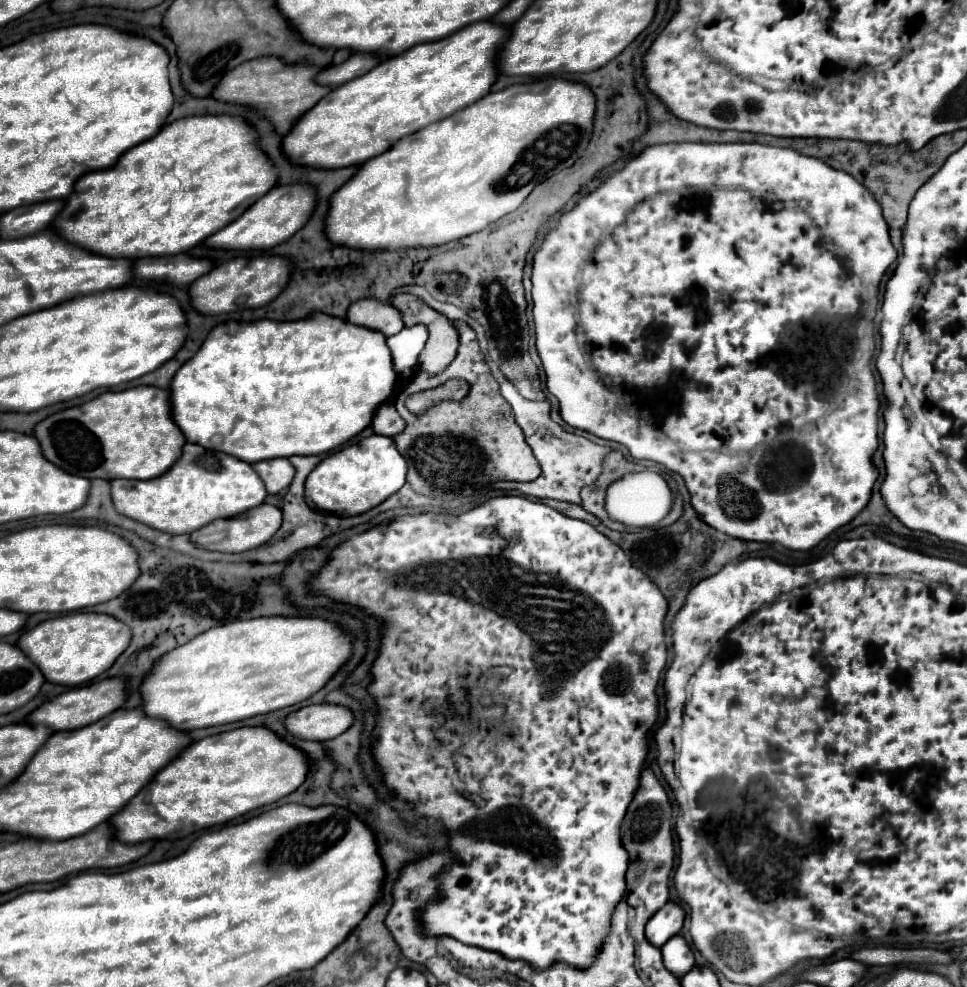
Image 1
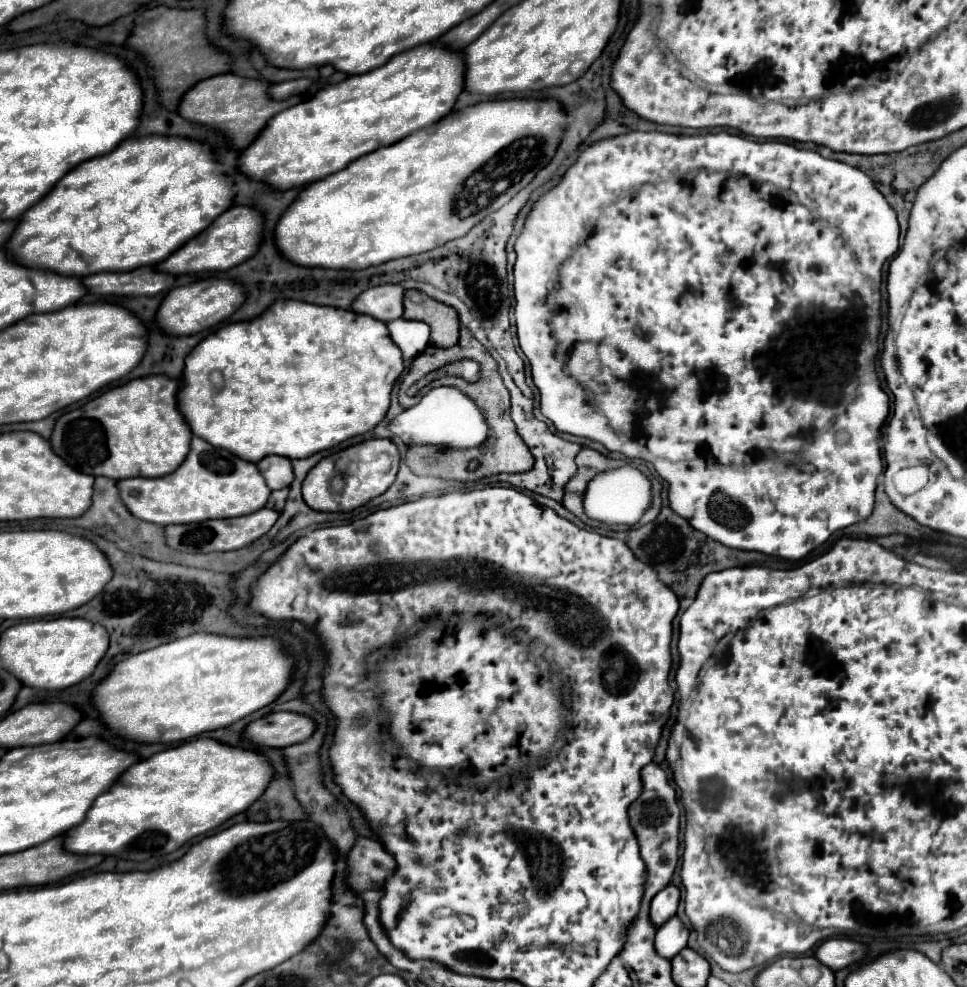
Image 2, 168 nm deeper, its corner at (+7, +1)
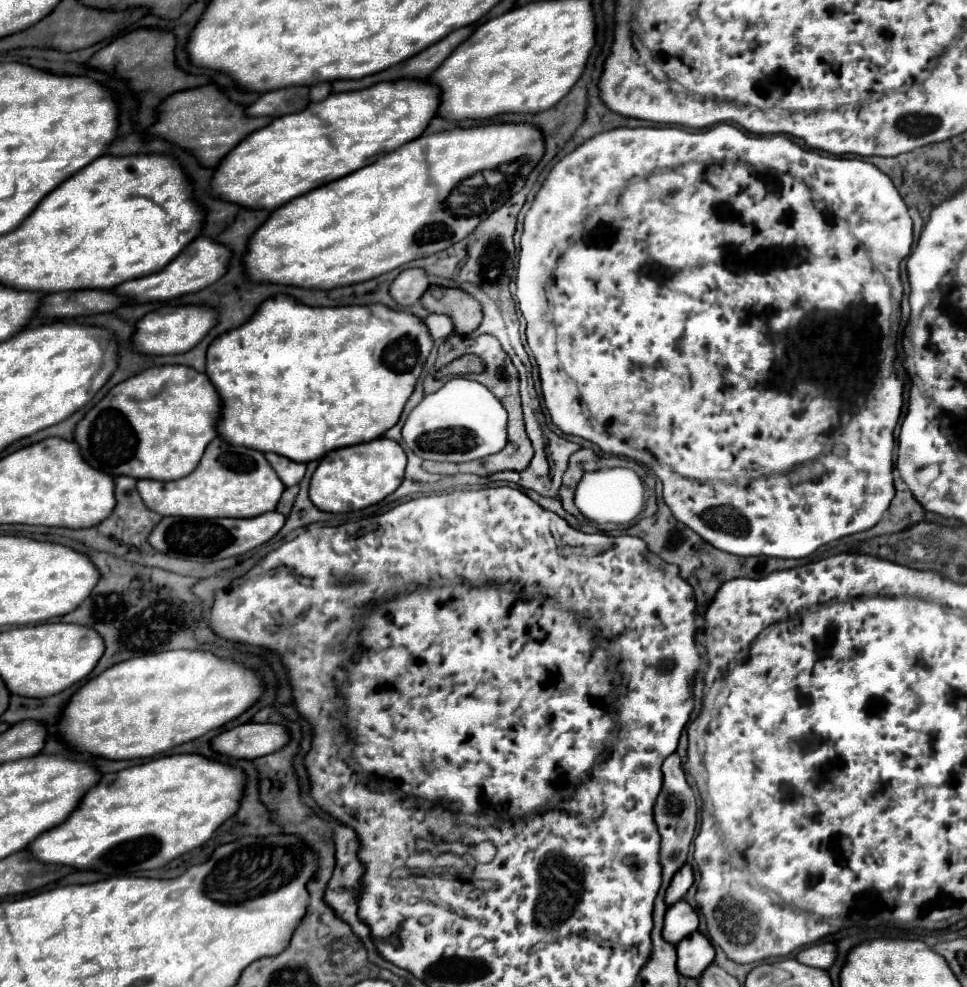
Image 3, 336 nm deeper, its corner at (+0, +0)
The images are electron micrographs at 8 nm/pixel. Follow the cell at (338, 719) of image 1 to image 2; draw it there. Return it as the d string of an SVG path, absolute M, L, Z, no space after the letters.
M273 712L261 720L255 720L247 726L245 738L273 748L285 748L291 744L305 742L315 732L315 722L297 712Z

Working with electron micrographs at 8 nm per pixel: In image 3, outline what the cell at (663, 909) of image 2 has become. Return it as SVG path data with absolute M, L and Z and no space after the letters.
M686 863L672 877L672 883L670 883L668 891L666 891L666 905L672 905L678 899L682 899L686 895L686 891L690 889L692 883L694 883L694 873L692 873L692 867Z

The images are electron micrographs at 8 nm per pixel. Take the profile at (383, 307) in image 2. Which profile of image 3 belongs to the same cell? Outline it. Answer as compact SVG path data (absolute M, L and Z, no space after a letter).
M404 269L392 283L390 287L390 295L396 299L398 305L402 307L410 307L414 305L424 291L430 287L428 281L428 273L424 273L424 269Z

